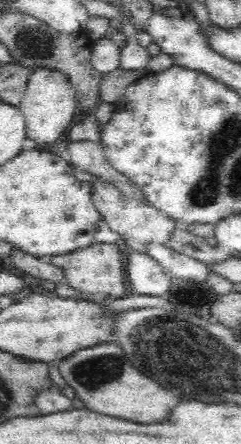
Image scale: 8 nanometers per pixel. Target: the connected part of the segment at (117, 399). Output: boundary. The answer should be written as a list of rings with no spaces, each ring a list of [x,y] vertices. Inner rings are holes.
[[[113,341],[110,344],[102,343],[78,350],[76,354],[56,364],[66,384],[74,390],[75,396],[88,408],[102,414],[154,424],[154,420],[166,420],[170,416],[172,408],[176,406],[176,398],[179,398],[154,380],[140,376],[136,369],[128,364],[128,359]]]

